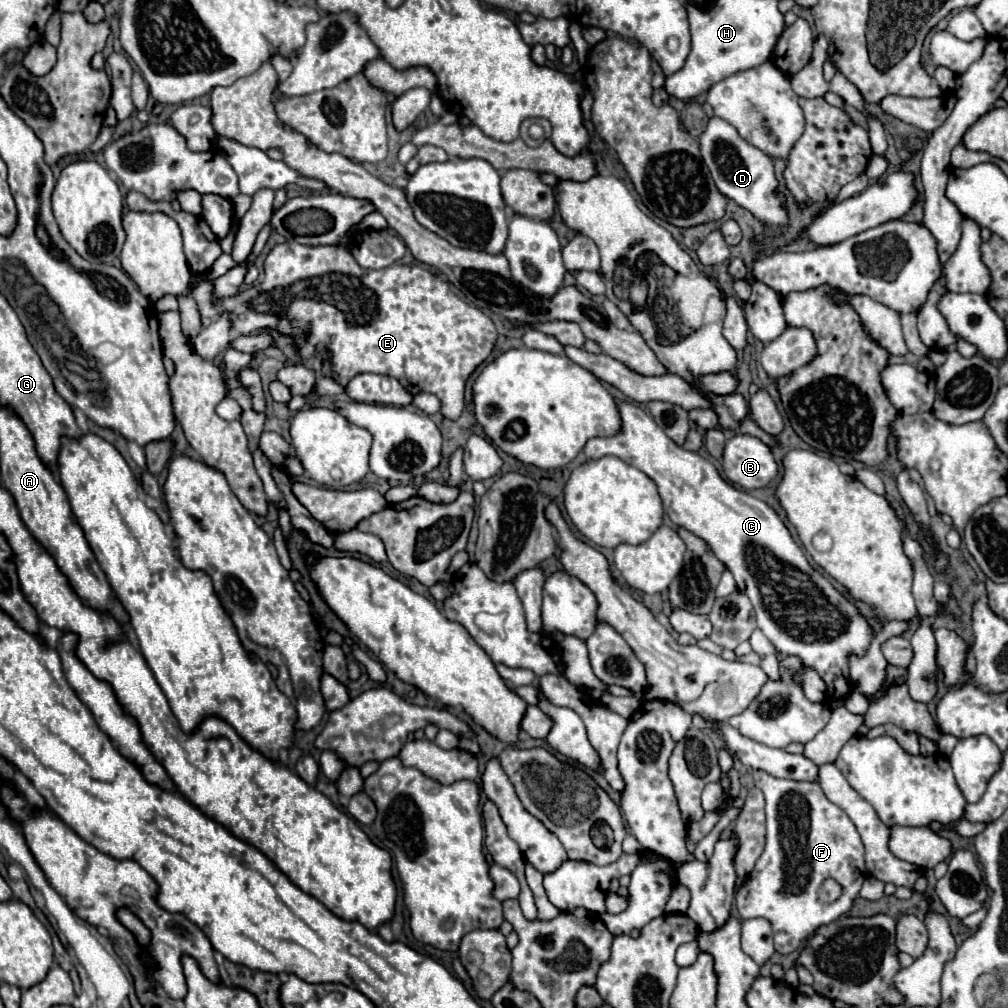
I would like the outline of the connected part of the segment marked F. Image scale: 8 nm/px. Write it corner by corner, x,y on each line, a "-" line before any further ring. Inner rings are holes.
762,770
754,772
754,784
758,790
766,796
766,848
762,856
758,858
754,870
746,878
746,882
736,892
736,908
742,920
748,918
766,918
772,924
774,930
774,948
780,954
794,952
802,940
810,938
818,926
830,924
838,920
844,912
850,910
854,898
860,892
860,886
866,876
864,866
864,846
860,840
860,834
856,832
856,826
846,816
842,808
832,804
822,788
816,782
794,782
794,780
782,780
774,778
-
826,878
836,880
842,886
842,894
826,904
820,902
818,890

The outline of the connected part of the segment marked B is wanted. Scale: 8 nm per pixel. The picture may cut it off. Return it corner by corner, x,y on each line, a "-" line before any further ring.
736,434
726,442
722,468
728,481
741,490
764,488
778,472
772,450
748,434

